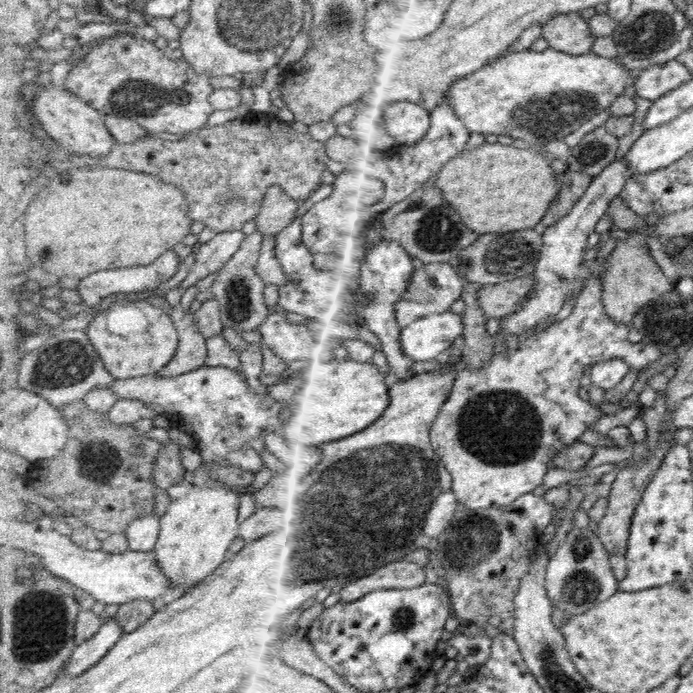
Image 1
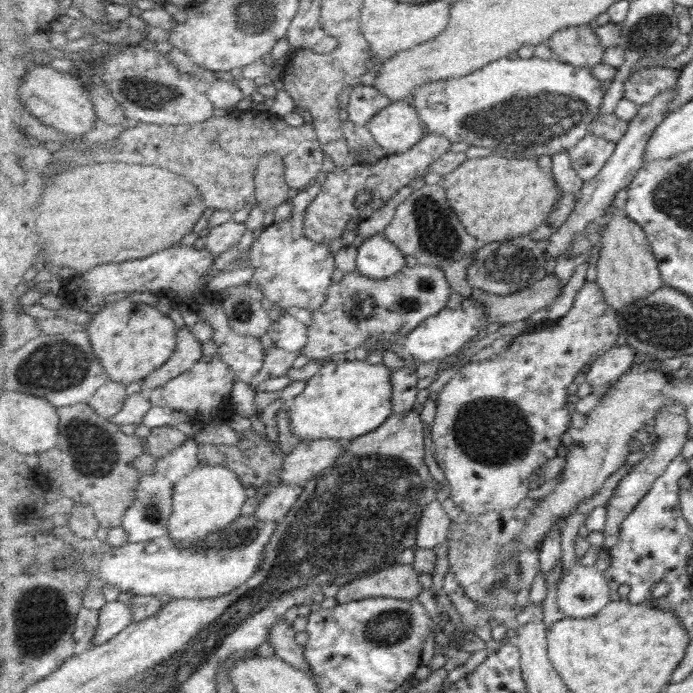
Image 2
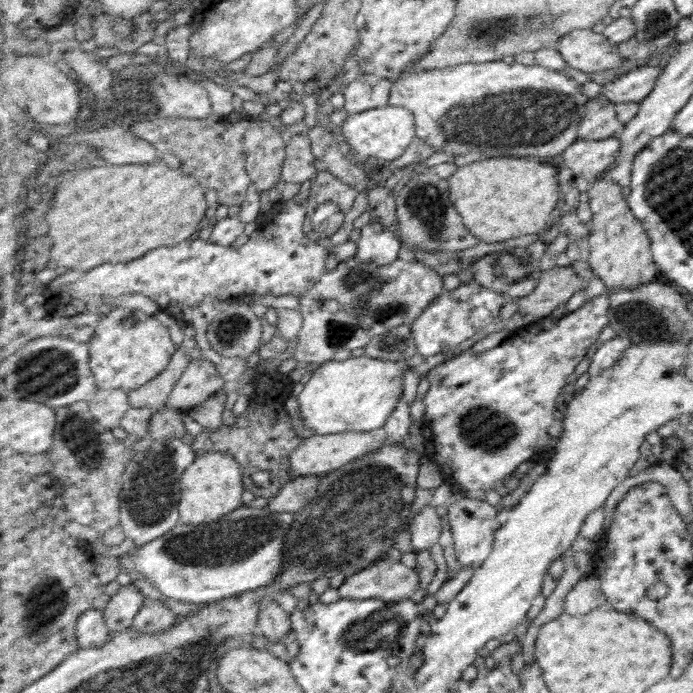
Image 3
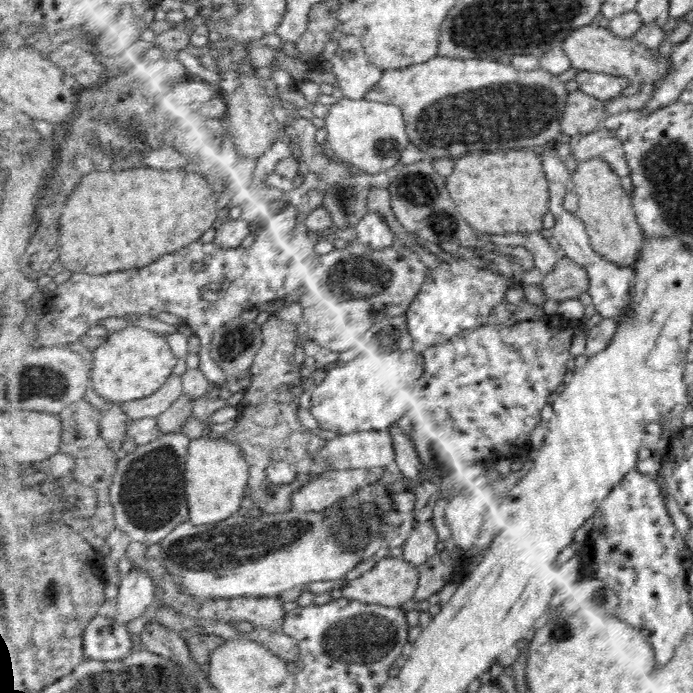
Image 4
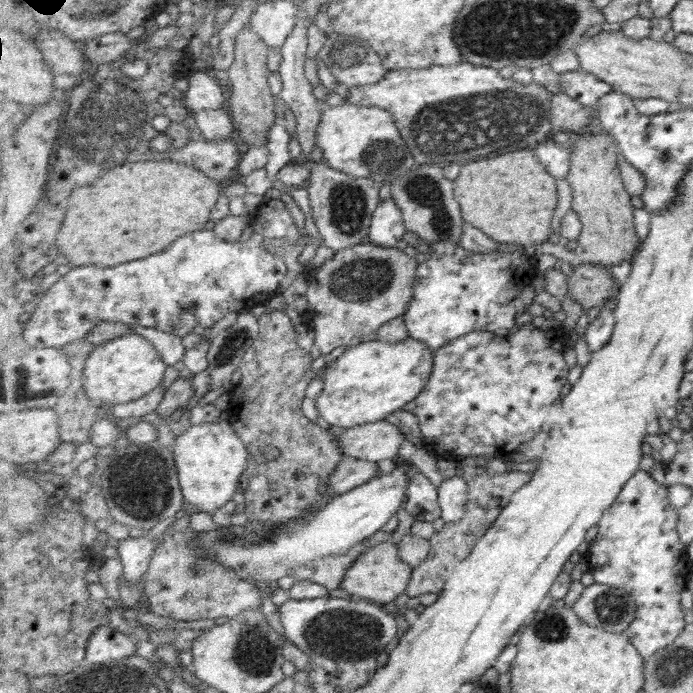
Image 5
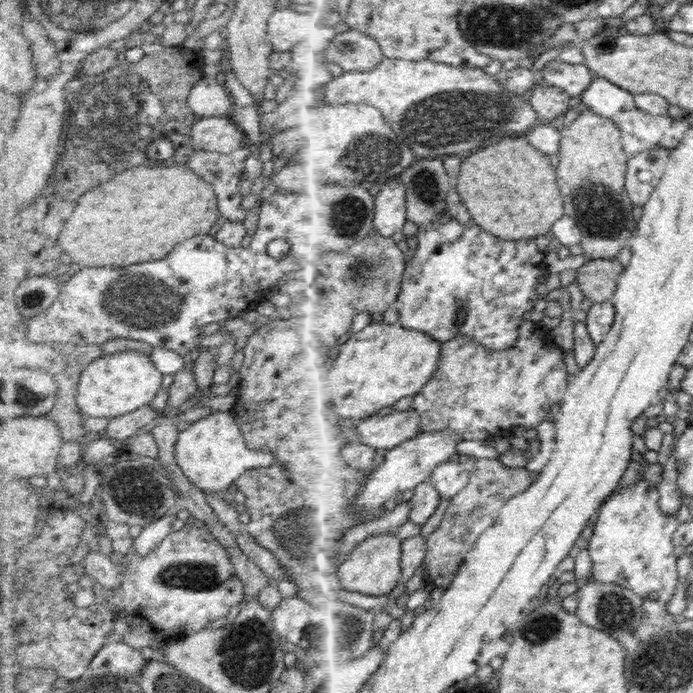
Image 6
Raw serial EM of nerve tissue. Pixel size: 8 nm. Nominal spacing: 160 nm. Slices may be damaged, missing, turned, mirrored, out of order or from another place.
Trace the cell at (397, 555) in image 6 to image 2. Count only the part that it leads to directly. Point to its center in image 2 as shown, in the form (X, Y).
(402, 581)

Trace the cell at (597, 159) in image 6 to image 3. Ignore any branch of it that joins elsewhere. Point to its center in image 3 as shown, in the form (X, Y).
(621, 255)

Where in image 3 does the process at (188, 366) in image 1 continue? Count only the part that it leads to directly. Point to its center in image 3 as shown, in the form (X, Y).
(154, 395)

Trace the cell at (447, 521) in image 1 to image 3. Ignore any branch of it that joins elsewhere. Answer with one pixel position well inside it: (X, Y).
(426, 532)

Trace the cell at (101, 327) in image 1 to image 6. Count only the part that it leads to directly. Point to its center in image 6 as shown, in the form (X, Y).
(118, 384)

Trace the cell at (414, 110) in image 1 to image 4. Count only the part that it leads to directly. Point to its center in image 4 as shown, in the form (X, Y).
(372, 136)

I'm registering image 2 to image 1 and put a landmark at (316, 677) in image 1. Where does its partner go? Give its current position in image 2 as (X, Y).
(314, 684)

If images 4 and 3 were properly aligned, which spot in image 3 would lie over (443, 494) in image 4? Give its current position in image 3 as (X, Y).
(439, 489)

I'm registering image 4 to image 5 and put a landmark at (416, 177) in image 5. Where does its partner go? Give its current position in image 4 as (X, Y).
(412, 172)

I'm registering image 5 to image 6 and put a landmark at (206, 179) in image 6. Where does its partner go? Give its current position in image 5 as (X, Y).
(206, 173)

